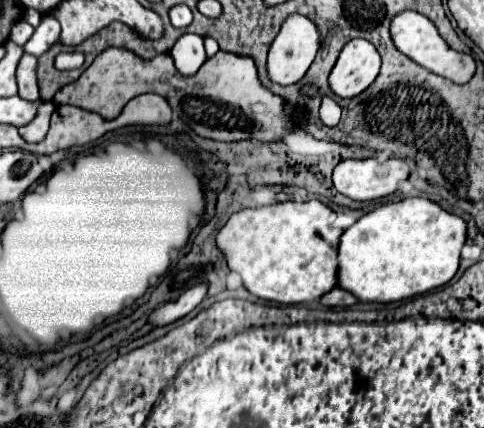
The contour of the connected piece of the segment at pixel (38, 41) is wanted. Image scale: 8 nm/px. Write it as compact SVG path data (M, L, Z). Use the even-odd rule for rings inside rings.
M42 17L42 23L36 27L36 31L34 31L34 35L26 41L26 45L22 47L24 49L24 53L32 53L32 55L42 55L46 49L50 49L50 45L54 45L54 43L58 43L58 25L56 25L58 21L56 19L52 19L52 17Z

